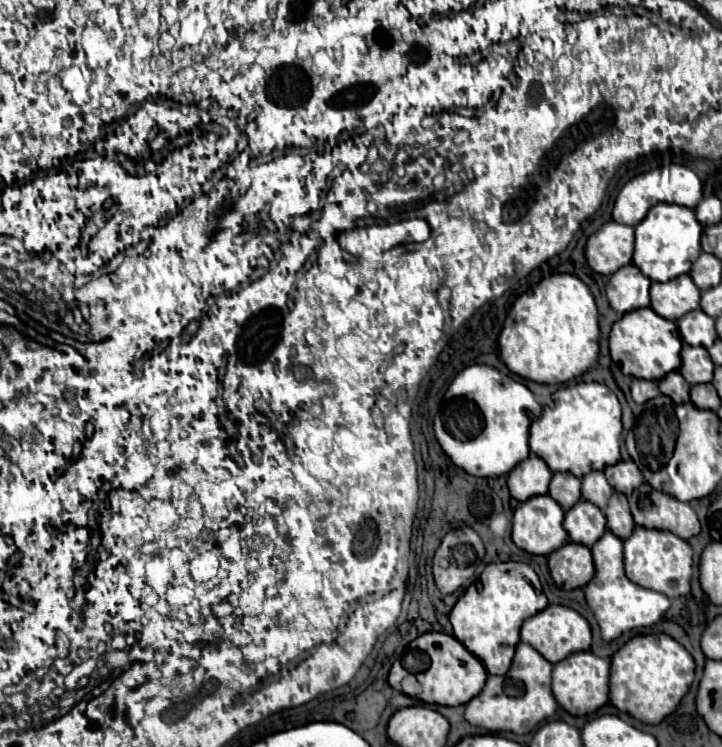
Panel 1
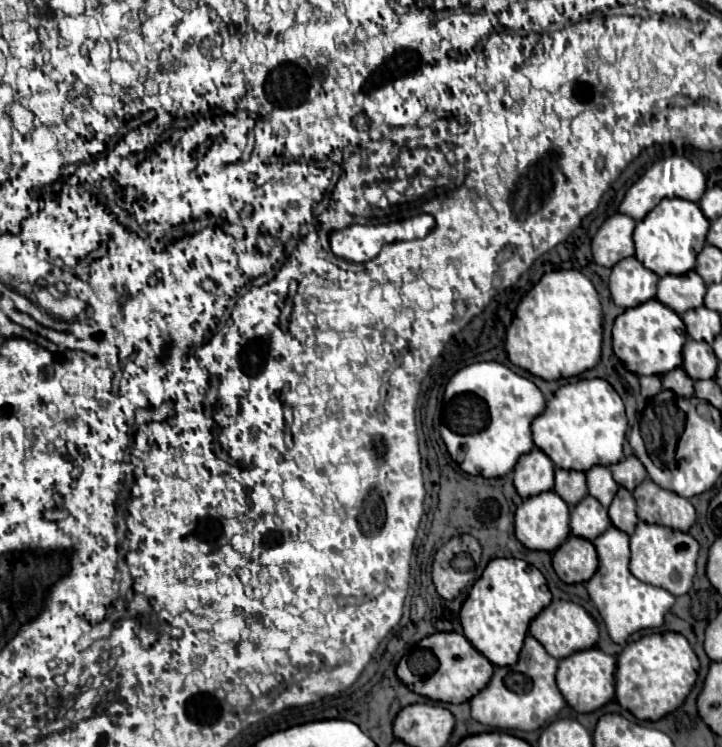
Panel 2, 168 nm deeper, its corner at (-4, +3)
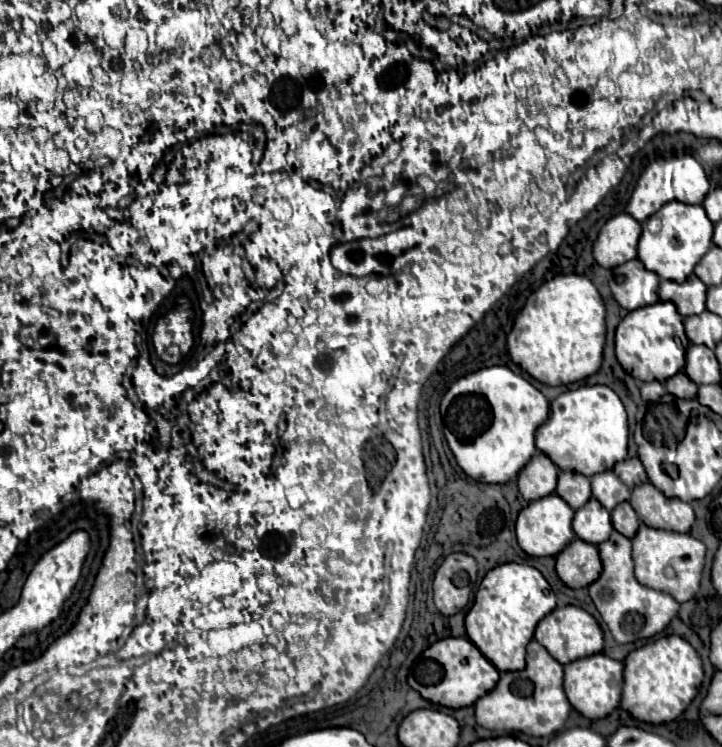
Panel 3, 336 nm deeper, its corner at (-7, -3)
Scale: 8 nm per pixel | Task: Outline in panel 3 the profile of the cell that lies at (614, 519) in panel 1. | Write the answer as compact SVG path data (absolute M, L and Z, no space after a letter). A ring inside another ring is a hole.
M622 502L612 510L612 524L620 534L624 534L626 538L632 538L640 526L640 520L634 508L628 502Z

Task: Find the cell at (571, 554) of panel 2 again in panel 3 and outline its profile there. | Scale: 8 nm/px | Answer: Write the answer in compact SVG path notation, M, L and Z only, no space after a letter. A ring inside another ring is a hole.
M580 538L572 540L556 556L556 572L568 588L590 586L602 572L598 548Z

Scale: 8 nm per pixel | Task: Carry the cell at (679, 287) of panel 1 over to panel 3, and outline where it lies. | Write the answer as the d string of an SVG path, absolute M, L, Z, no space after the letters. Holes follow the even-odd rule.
M696 274L688 276L684 282L662 280L658 296L660 300L676 304L680 316L694 316L706 310L706 286Z

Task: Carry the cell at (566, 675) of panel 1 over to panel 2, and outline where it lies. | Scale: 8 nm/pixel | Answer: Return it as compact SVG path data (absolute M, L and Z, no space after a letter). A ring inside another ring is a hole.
M589 648L589 650L575 652L559 662L557 686L573 710L593 712L601 706L605 706L613 698L613 694L615 694L613 674L615 674L615 658L601 652L599 648Z

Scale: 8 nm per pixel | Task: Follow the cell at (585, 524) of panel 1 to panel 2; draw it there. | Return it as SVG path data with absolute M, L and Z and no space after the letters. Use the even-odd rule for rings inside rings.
M585 496L573 510L571 510L571 530L575 536L585 540L595 540L609 528L609 514L607 510L593 498Z

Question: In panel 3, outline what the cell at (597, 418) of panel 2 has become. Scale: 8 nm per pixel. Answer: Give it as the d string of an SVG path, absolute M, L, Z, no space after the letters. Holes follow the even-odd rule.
M580 386L550 404L550 418L536 430L536 446L560 468L594 476L612 470L628 452L628 422L622 400L608 386Z

